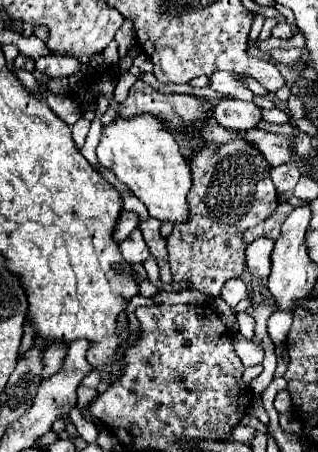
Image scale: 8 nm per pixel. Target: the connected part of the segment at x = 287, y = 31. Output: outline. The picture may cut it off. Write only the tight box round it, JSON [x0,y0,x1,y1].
[273,24,297,40]

